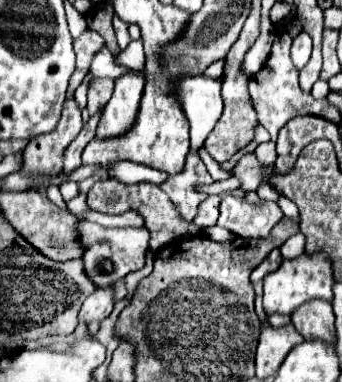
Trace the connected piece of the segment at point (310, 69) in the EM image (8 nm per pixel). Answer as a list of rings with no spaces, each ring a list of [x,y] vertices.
[[[311,34],[313,38],[313,54],[305,68],[299,72],[299,82],[303,92],[311,92],[311,86],[319,80],[319,34]]]

